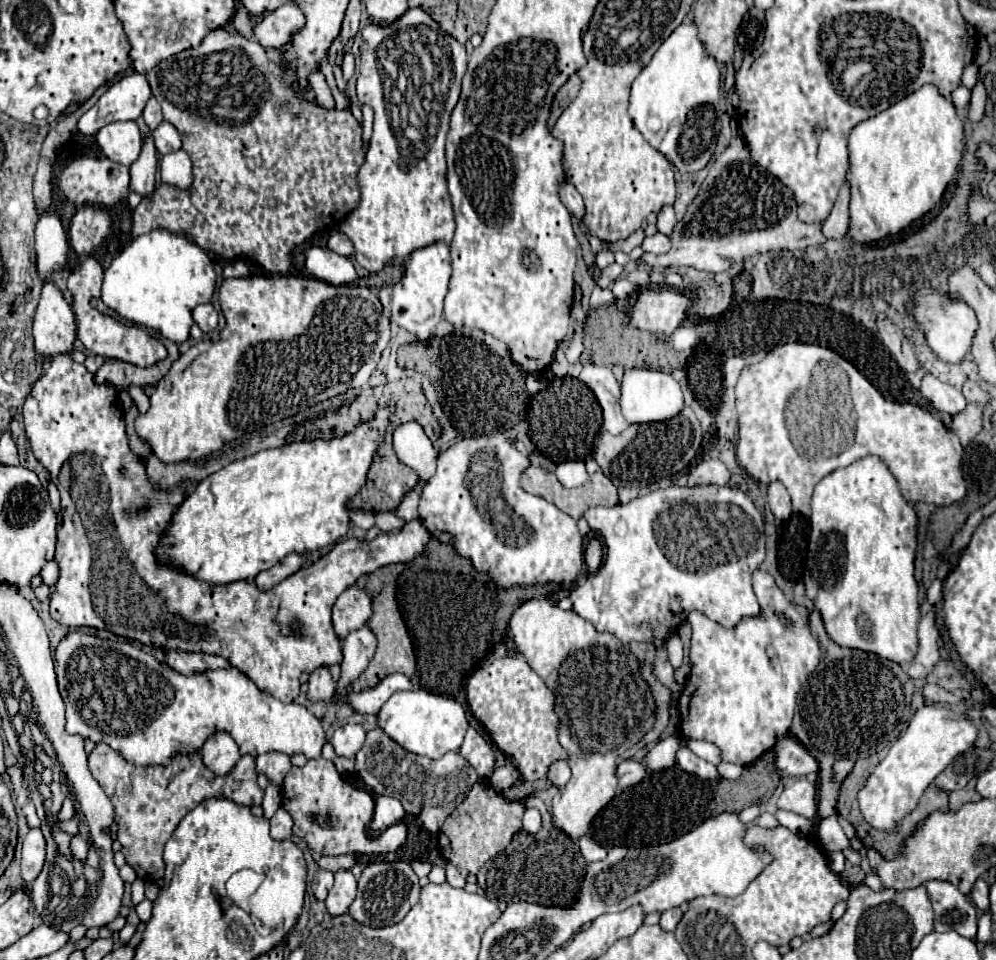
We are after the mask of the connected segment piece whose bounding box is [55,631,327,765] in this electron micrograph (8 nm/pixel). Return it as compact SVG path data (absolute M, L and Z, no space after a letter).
M75 631L59 643L55 671L59 693L67 707L67 733L81 735L83 739L89 737L95 743L107 743L123 753L133 765L163 765L171 761L175 751L199 751L215 731L227 731L237 741L242 756L249 753L257 757L267 751L281 751L287 755L303 753L307 759L319 759L321 749L327 743L321 721L309 709L297 703L283 703L273 695L259 691L257 685L235 667L229 671L219 669L195 677L183 677L131 643L103 641Z

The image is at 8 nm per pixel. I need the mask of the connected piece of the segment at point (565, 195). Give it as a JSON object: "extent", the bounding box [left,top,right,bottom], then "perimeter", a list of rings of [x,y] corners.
{"extent":[559,179,583,219],"perimeter":[[[567,179],[559,183],[559,197],[561,197],[561,203],[569,209],[571,215],[575,215],[579,219],[583,217],[583,199]]]}

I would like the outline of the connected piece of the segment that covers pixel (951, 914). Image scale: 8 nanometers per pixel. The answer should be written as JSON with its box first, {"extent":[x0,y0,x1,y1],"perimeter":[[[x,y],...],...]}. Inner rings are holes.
{"extent":[927,881,977,939],"perimeter":[[[929,881],[927,893],[935,909],[935,931],[957,931],[967,939],[977,935],[977,911],[967,895],[949,881]]]}

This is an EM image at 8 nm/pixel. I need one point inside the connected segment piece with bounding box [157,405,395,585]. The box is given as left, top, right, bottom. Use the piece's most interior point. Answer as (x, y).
(240, 521)

